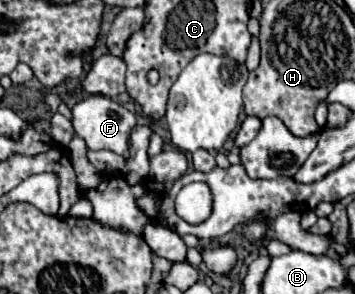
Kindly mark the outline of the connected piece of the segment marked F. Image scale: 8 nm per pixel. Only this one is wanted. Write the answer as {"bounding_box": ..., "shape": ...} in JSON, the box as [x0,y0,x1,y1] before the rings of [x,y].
{"bounding_box":[72,95,136,155],"shape":[[[86,95],[82,101],[72,105],[72,125],[78,137],[86,141],[86,147],[92,151],[108,149],[118,155],[128,153],[130,149],[130,131],[136,127],[136,117],[132,111],[112,101],[106,95]]]}

